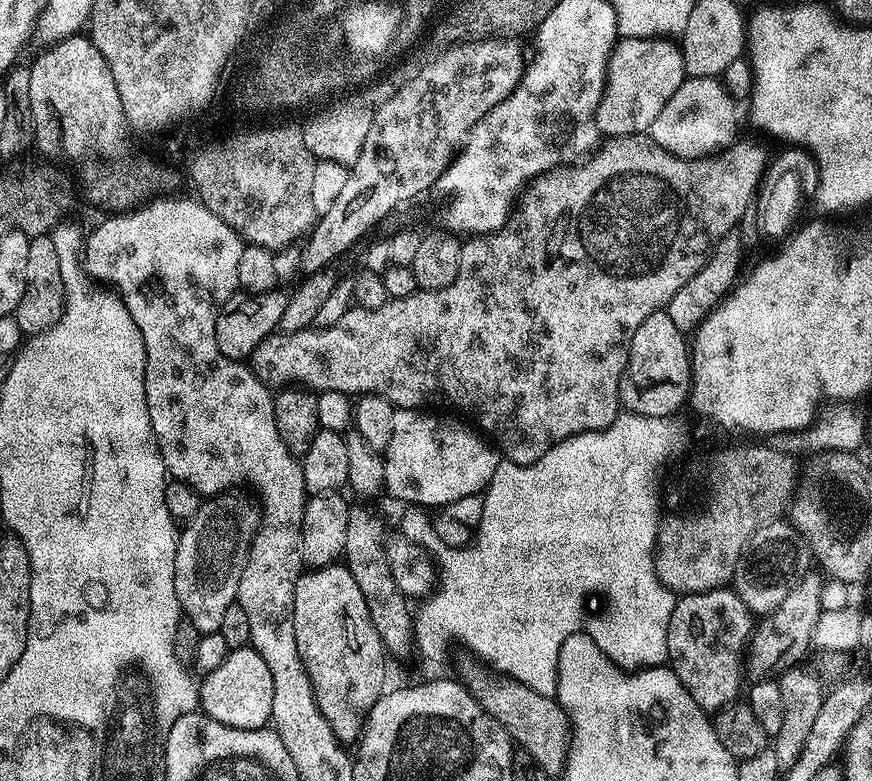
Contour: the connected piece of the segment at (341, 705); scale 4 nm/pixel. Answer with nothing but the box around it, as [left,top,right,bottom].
[294,563,386,745]

